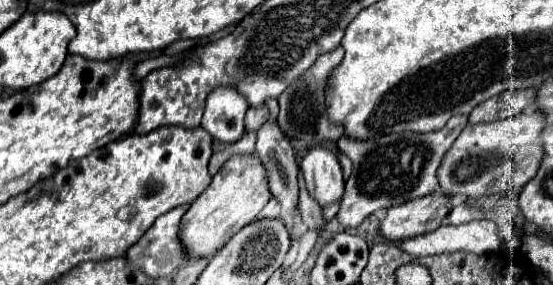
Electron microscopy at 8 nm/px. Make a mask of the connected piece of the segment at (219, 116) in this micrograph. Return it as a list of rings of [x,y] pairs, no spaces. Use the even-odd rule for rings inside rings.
[[[216,86],[206,98],[202,126],[220,144],[232,144],[244,134],[248,100],[232,86]]]

